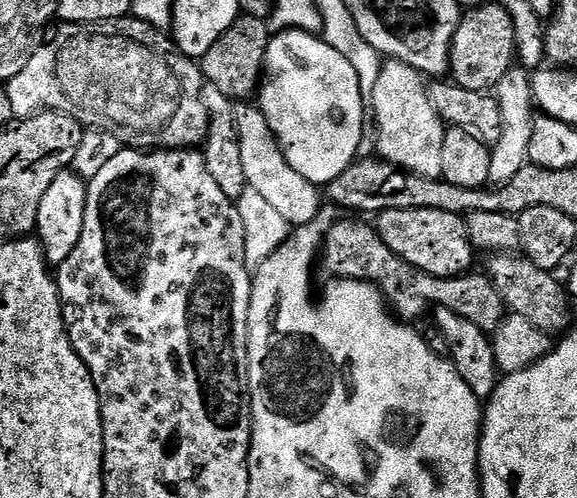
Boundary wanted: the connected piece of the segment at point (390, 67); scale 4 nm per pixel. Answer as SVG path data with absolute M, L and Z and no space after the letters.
M383 61L382 71L376 80L376 88L372 88L372 122L378 125L377 157L384 162L392 163L393 166L399 166L401 170L406 170L409 174L424 178L442 178L440 152L447 127L432 104L427 79L421 72L403 62Z

